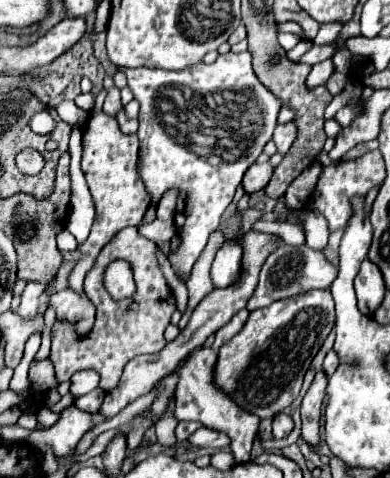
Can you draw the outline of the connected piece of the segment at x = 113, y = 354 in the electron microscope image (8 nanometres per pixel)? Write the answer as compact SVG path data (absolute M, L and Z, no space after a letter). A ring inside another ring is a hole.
M125 228L123 232L111 238L111 242L97 256L93 268L87 272L85 282L83 282L83 292L97 308L95 326L89 332L79 334L75 332L73 324L65 320L55 320L51 328L49 360L53 362L55 378L59 384L69 380L77 370L89 368L101 374L101 390L109 392L119 384L123 368L131 358L139 354L153 354L165 348L167 340L163 332L169 326L173 312L177 310L175 294L167 286L167 280L161 272L159 258L157 258L157 246L151 240L139 236L137 228ZM119 258L129 262L137 290L131 298L117 302L109 296L109 292L103 286L103 272L109 266L109 262L119 260Z

